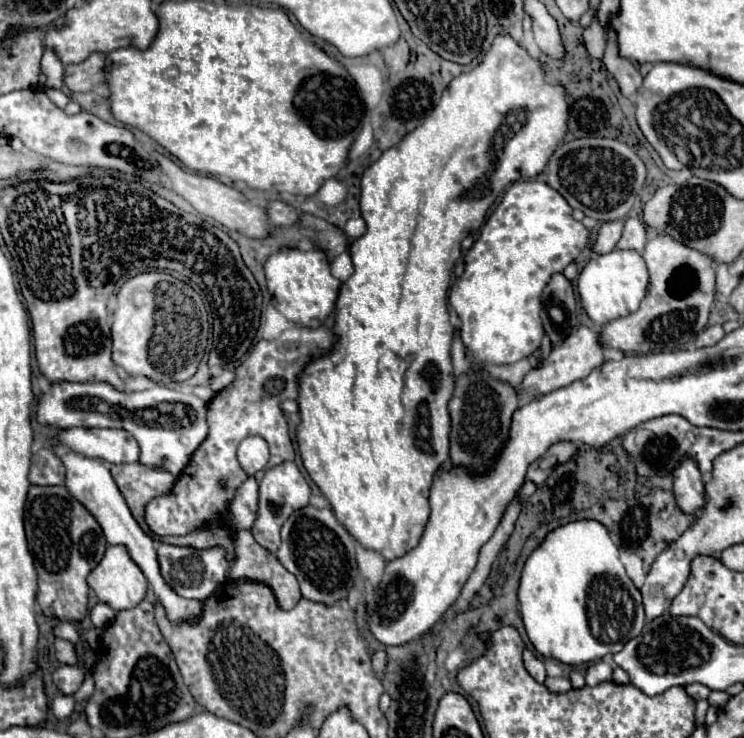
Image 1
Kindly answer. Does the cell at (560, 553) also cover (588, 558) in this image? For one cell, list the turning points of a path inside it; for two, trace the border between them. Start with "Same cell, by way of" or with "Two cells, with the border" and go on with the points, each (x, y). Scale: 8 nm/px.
Same cell, by way of (574, 558)

